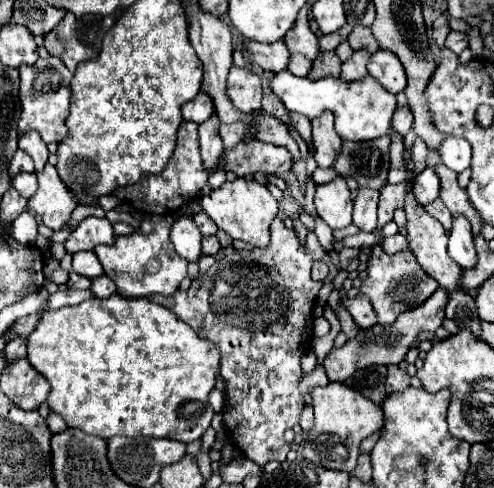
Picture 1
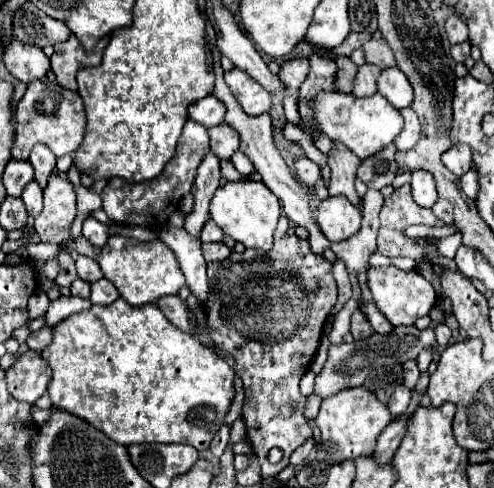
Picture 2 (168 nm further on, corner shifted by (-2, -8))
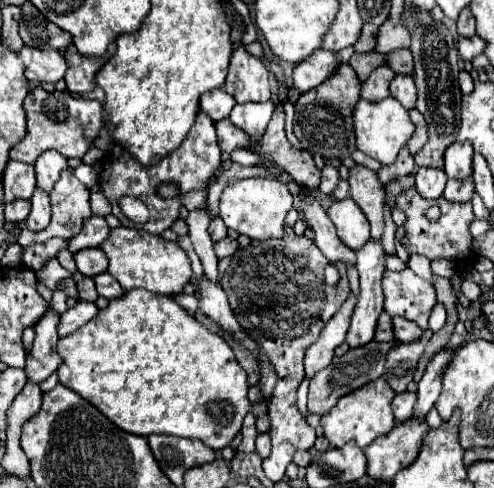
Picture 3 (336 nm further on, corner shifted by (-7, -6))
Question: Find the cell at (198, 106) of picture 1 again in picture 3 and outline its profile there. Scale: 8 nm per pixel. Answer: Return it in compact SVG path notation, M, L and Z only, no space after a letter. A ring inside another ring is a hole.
M211 90L201 96L199 106L209 118L213 118L213 122L219 122L229 116L231 108L235 106L235 98L231 98L231 94L225 90Z

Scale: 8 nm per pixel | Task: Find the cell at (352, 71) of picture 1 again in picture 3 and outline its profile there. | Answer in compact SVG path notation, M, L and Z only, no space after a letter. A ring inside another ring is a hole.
M379 66L371 72L371 76L361 86L361 98L369 102L379 102L389 96L389 82L395 72L389 66Z

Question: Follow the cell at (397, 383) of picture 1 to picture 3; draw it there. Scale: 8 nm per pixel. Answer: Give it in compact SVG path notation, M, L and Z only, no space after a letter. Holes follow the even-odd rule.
M405 390L405 392L401 392L401 394L395 396L395 400L393 400L393 414L395 414L395 418L397 418L399 422L407 420L407 418L413 414L415 398L417 398L417 396L415 396L413 392L409 392L409 390Z

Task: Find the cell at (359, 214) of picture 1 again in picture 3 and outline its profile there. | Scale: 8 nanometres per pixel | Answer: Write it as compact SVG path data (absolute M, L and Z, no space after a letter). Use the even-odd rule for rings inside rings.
M369 240L367 244L363 244L359 250L355 250L357 254L357 270L359 270L359 296L357 296L357 306L351 318L351 326L347 332L347 344L351 348L355 346L363 346L367 342L373 340L375 334L375 322L379 318L379 314L383 312L383 290L381 290L381 274L385 270L385 250L381 240Z

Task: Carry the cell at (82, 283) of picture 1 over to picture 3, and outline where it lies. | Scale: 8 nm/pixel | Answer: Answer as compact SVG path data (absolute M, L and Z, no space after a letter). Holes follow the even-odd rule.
M83 278L83 282L77 284L77 290L79 290L79 298L85 300L85 302L95 302L97 300L97 290L95 290L95 282L93 278Z

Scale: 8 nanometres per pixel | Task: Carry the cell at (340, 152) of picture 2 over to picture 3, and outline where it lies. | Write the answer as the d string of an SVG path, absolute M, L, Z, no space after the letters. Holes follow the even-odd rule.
M355 164L349 170L349 196L357 202L371 224L371 238L381 238L383 234L383 186L377 182L377 174L369 168Z

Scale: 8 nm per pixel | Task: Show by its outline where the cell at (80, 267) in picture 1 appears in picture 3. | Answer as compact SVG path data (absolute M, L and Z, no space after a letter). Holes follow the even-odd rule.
M91 248L91 250L81 250L75 254L75 262L77 262L77 270L83 276L97 276L101 272L107 272L107 256L101 252L101 248Z

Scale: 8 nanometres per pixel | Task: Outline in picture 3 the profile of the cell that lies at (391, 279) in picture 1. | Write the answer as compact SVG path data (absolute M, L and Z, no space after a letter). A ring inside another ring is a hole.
M405 268L401 272L391 272L391 270L385 270L383 272L383 292L385 292L385 312L389 316L401 316L401 318L407 318L415 324L419 324L423 330L427 328L427 320L429 320L429 314L433 310L433 306L437 304L437 298L435 298L435 288L431 282L419 278L413 270Z

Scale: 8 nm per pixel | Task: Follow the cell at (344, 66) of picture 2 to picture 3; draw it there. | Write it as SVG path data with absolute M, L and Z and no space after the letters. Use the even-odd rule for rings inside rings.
M369 52L369 54L353 54L351 60L349 60L349 64L353 66L353 70L357 72L359 80L363 82L363 80L369 78L369 74L371 74L377 66L385 64L385 56L383 56L383 54L377 54L377 52Z

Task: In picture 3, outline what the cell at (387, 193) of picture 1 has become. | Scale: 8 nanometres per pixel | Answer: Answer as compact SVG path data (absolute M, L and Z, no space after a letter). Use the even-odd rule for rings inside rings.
M409 188L405 192L401 192L395 200L395 208L399 208L401 212L405 212L407 222L405 222L405 232L407 232L407 240L405 248L407 254L419 254L425 256L429 260L437 260L437 258L447 258L447 260L457 260L463 258L465 260L475 260L475 252L473 252L473 244L471 244L471 234L469 234L469 224L473 222L473 208L471 202L457 206L447 202L445 198L437 198L437 200L425 200L419 196L419 192L415 188ZM429 206L439 206L441 208L441 218L436 222L431 222L426 218L425 210Z

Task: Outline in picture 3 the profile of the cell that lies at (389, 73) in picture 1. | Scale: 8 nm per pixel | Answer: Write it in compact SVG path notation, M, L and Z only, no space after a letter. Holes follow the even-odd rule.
M397 74L393 80L391 80L391 96L397 98L407 110L411 110L415 106L415 100L417 100L417 88L415 88L415 82L409 74Z

